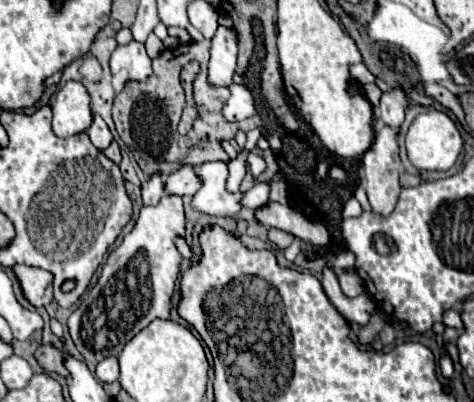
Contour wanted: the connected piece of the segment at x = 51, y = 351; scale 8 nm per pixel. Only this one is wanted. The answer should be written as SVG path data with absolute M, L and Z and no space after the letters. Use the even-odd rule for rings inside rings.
M41 344L37 348L37 352L35 352L35 358L47 372L57 372L57 374L61 374L65 378L71 378L71 374L65 368L67 354L63 350L55 348L53 344Z

